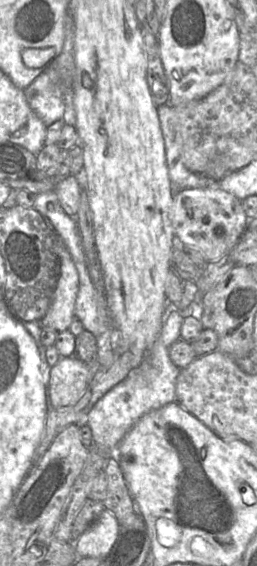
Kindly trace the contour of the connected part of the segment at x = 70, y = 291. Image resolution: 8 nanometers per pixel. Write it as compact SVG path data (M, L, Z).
M63 242L59 243L59 277L50 307L39 322L42 328L49 327L63 332L75 317L75 302L79 289L79 277L74 262Z

